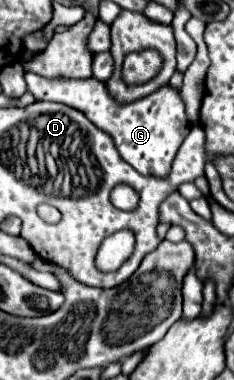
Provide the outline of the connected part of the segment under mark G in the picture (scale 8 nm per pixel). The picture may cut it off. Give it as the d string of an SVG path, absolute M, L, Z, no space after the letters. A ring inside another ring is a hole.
M25 72L27 90L37 100L63 102L79 112L83 112L99 130L107 132L121 158L131 164L143 176L165 178L171 172L171 162L189 134L189 120L185 120L185 104L181 104L181 96L171 86L161 86L153 94L133 100L129 104L119 104L107 90L105 82L95 78L89 80L45 80L33 72ZM37 94L43 94L39 98Z

